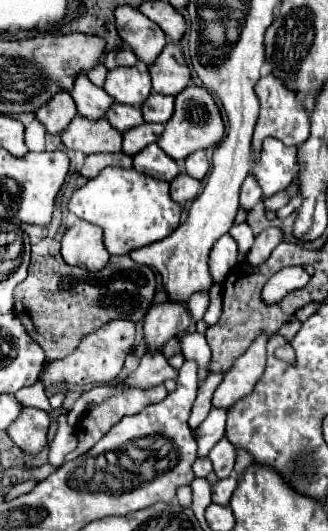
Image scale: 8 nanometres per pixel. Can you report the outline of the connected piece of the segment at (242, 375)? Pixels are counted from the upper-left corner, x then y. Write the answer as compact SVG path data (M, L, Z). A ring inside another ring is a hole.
M265 335L257 337L245 355L241 355L225 373L221 385L213 395L213 407L229 407L233 401L239 401L249 391L253 391L253 385L265 371L265 343Z

